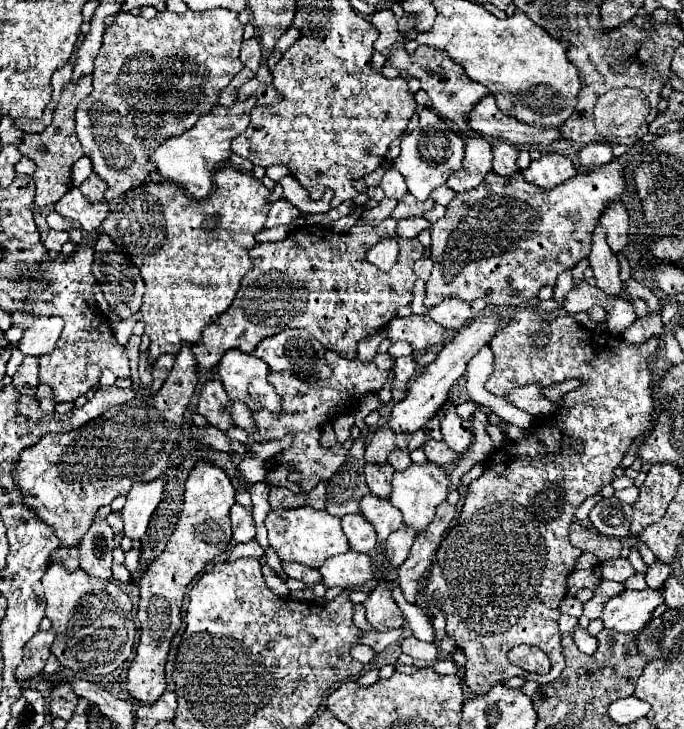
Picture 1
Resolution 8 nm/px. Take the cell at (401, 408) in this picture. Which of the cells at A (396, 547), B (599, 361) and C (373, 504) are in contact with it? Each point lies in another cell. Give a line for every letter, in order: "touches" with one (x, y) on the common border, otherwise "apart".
A: apart
B: touches (494, 335)
C: apart

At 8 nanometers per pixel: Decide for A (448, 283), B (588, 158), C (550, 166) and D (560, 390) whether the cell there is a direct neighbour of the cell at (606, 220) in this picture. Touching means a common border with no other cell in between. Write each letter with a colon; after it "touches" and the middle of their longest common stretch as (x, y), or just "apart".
A: touches (606, 207)
B: apart
C: apart
D: apart

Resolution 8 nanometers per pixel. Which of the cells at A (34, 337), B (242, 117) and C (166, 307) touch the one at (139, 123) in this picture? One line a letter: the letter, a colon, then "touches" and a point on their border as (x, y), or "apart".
A: apart
B: touches (179, 135)
C: touches (133, 187)

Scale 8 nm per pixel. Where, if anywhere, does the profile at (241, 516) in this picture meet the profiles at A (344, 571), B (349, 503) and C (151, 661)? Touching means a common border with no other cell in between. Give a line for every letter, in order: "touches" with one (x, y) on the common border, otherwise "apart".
A: apart
B: apart
C: touches (229, 520)

